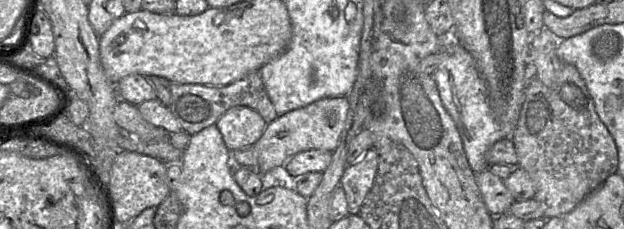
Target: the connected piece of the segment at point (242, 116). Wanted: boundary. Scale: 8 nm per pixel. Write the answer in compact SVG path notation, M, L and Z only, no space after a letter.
M246 106L230 108L215 124L230 151L253 146L268 125L256 110Z

